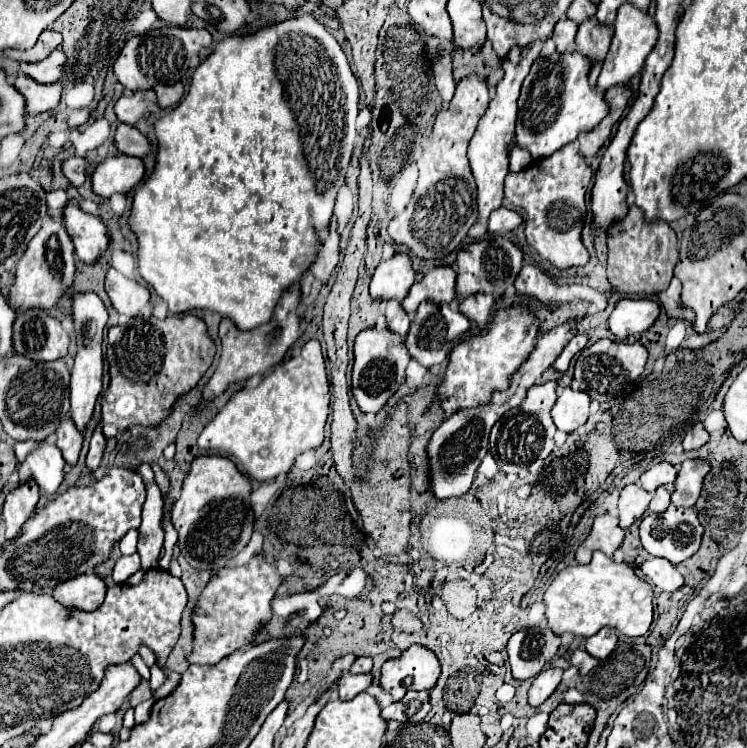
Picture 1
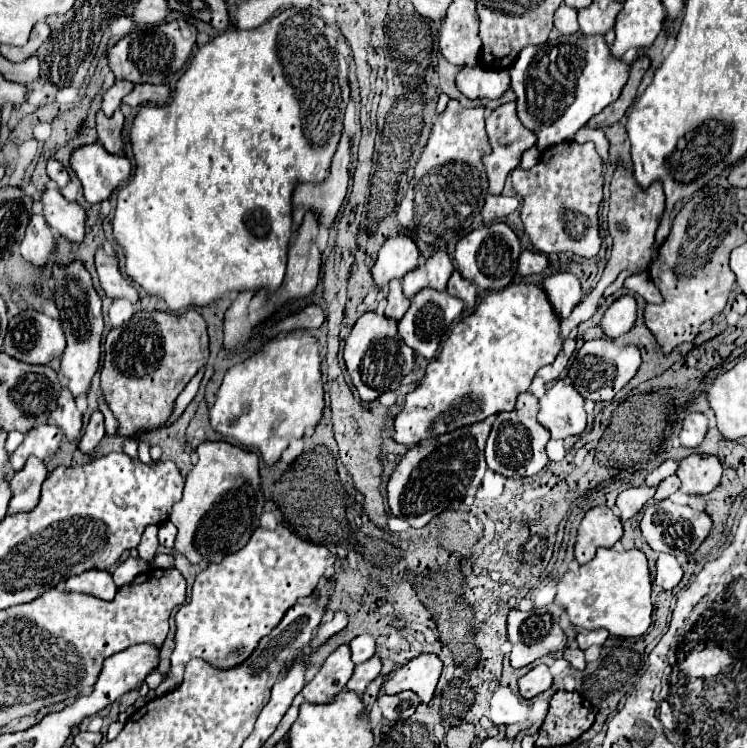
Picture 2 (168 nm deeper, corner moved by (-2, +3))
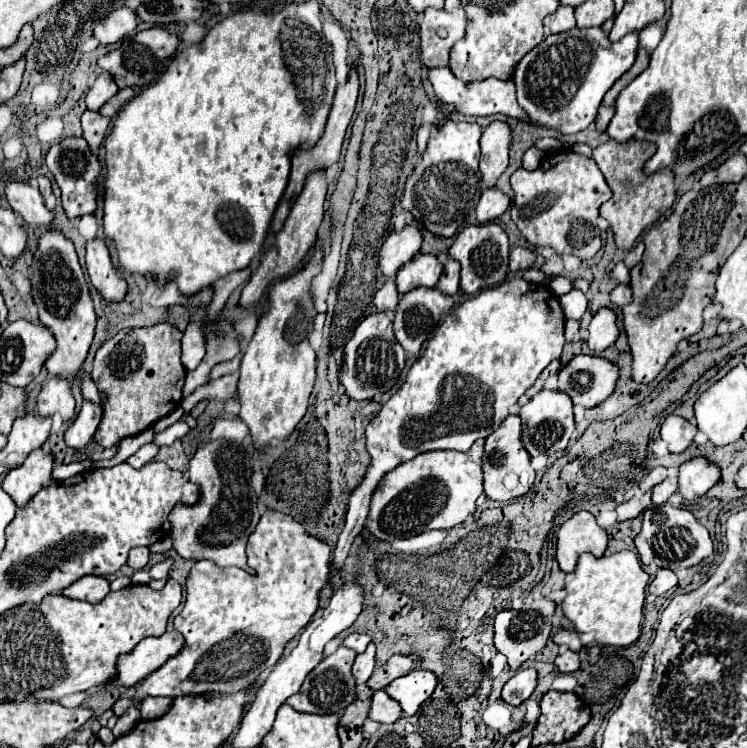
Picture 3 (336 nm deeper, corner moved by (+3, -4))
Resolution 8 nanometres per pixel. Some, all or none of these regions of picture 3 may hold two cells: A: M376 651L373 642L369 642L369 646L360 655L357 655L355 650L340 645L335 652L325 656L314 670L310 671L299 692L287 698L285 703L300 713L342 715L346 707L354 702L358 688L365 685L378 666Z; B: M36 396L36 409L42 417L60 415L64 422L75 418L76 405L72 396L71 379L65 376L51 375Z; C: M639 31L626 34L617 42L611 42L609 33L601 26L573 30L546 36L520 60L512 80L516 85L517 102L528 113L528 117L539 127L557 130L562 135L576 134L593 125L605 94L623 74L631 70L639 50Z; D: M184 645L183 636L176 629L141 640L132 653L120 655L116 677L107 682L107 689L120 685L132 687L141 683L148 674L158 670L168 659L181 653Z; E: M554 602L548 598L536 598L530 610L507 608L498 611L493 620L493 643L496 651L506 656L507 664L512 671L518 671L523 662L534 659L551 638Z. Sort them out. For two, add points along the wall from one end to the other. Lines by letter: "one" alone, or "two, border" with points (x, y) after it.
A: two, border (357, 655), (353, 659), (351, 673), (358, 687)
B: one
C: one
D: one
E: one

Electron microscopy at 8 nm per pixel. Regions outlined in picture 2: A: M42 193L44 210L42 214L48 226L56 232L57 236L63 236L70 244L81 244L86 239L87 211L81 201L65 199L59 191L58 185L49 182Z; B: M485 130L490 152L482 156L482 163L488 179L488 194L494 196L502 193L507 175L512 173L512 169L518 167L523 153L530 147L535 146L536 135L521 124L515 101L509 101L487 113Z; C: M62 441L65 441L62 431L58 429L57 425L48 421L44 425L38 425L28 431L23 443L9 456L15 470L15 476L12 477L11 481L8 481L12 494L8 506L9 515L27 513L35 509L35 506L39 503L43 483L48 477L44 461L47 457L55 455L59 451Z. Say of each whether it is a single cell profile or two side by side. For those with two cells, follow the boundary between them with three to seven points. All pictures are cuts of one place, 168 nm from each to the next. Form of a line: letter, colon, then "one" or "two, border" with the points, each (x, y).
A: one
B: one
C: two, border (43, 462), (32, 455), (15, 472)

